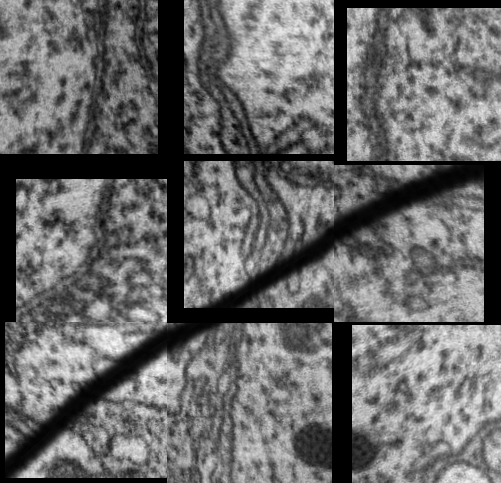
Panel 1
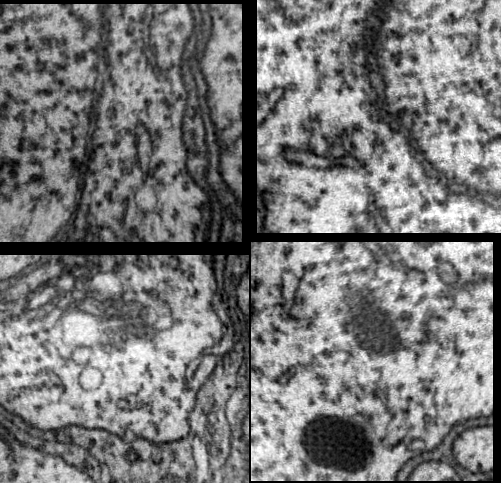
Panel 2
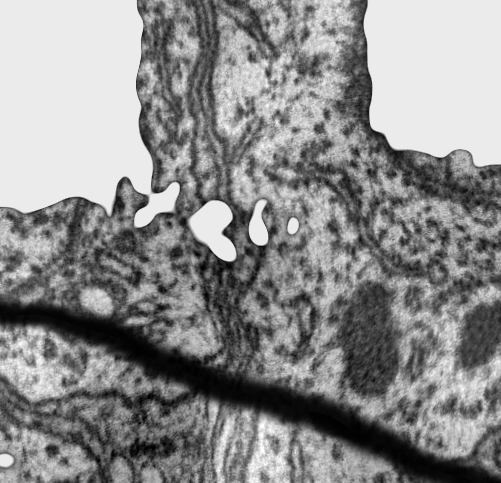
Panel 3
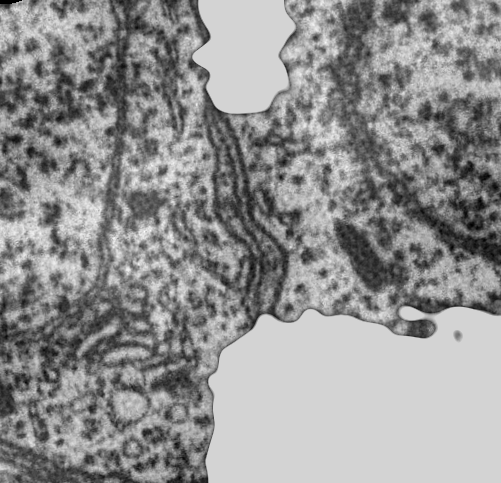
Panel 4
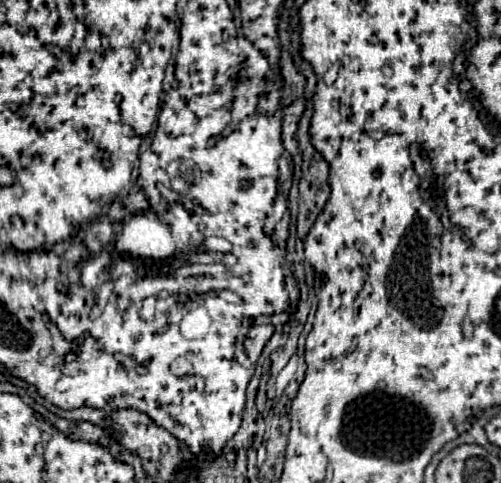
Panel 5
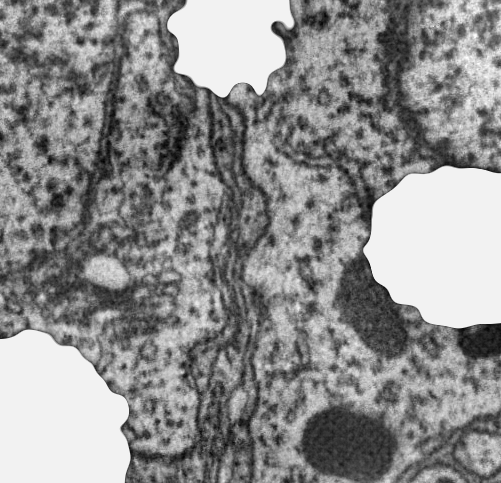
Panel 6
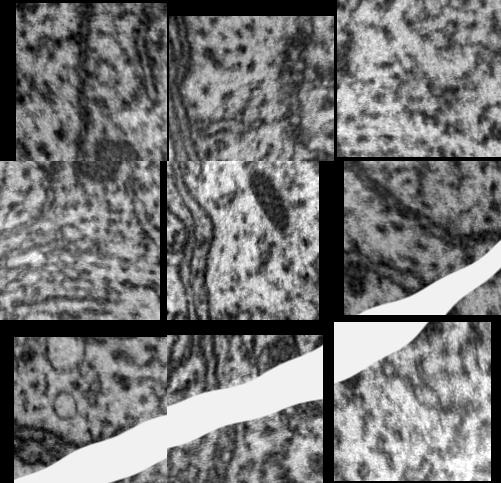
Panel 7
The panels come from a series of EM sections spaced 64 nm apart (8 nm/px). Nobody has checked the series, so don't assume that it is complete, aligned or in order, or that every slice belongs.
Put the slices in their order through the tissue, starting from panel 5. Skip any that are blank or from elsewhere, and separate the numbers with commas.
5, 6, 3, 2, 1, 4, 7

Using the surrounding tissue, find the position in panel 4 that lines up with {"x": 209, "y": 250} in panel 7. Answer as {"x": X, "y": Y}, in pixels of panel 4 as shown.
{"x": 275, "y": 280}

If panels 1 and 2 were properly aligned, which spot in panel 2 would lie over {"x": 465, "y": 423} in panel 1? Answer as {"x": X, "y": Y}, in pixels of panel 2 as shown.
{"x": 440, "y": 425}

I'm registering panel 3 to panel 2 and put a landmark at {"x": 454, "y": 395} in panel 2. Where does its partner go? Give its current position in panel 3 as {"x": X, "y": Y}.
{"x": 436, "y": 435}

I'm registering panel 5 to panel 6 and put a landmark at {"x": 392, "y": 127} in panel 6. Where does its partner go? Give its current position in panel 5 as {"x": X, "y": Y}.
{"x": 445, "y": 105}

